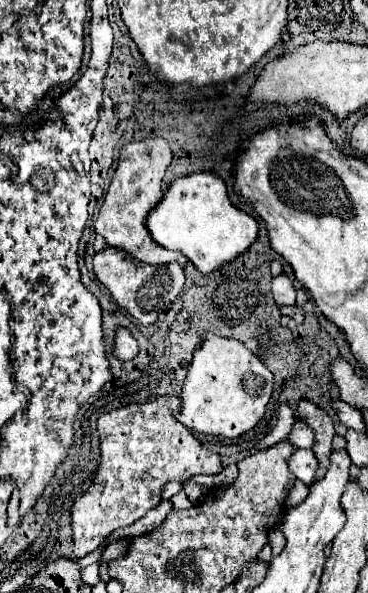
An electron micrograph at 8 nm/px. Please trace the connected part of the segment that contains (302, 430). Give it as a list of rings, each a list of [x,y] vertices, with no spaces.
[[[297,419],[287,435],[287,441],[293,445],[293,447],[303,447],[303,449],[311,449],[313,445],[313,439],[315,439],[315,433],[313,429],[303,421],[303,419]]]

